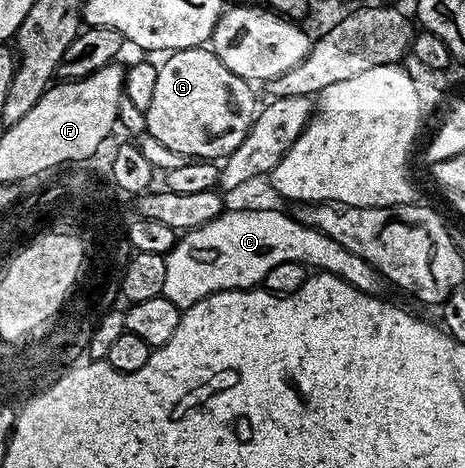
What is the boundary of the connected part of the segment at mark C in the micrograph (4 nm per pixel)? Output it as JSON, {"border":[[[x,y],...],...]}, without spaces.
{"border":[[[273,208],[222,211],[211,222],[184,233],[164,257],[167,278],[163,281],[161,295],[182,310],[216,292],[258,287],[267,270],[279,266],[279,262],[299,262],[306,269],[329,272],[343,278],[360,292],[373,294],[378,291],[379,277],[370,264],[363,262],[363,258],[351,254],[351,250],[343,250],[335,238],[327,238],[327,234],[303,226],[288,211],[276,212]]]}

